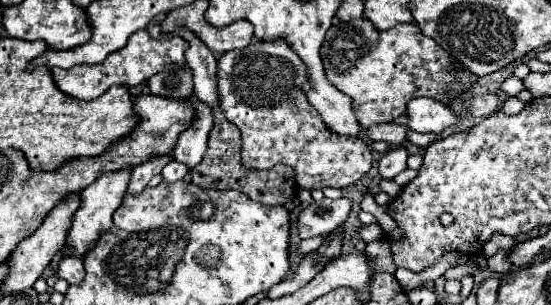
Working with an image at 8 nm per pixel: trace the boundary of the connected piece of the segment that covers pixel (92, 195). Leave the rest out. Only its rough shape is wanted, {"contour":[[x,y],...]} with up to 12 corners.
{"contour":[[131,168],[81,192],[63,256],[83,256],[111,226]]}

